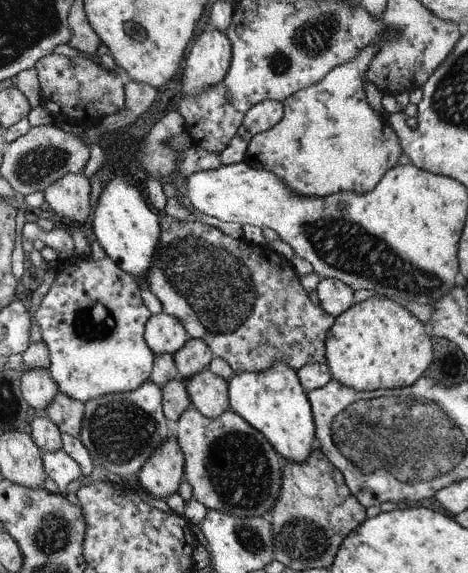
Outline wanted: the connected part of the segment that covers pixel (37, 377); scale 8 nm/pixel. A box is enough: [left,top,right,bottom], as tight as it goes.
[21,368,59,414]

